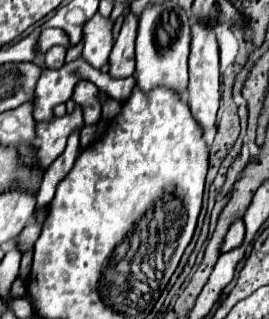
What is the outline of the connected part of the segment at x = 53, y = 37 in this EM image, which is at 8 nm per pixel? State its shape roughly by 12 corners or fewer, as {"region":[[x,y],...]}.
{"region":[[43,29],[37,53],[45,55],[53,45],[69,47],[61,29]]}

